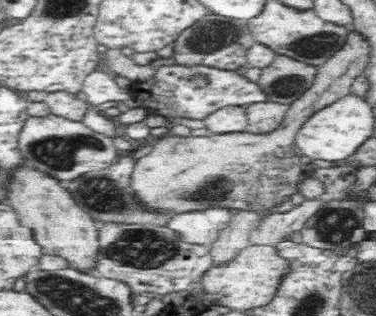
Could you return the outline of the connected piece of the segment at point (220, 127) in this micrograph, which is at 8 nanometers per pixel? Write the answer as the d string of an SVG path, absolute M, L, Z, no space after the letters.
M242 106L223 107L204 118L204 131L212 135L248 132L246 109Z

